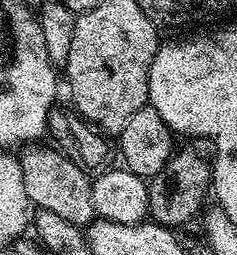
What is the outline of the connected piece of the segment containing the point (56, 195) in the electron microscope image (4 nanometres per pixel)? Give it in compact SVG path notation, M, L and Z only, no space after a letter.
M43 144L24 145L18 155L28 203L35 208L57 212L57 216L69 224L86 227L96 217L88 171L54 145L39 145Z

